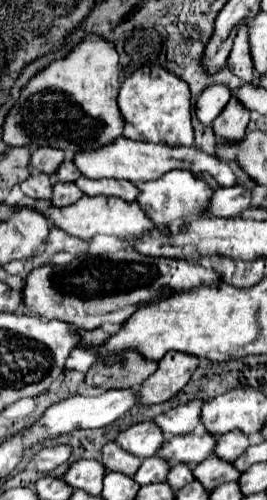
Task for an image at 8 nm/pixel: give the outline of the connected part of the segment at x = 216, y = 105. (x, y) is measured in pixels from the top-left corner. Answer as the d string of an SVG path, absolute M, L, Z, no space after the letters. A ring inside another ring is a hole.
M211 84L199 96L195 104L195 114L203 124L211 124L221 110L227 106L231 98L231 90L227 84Z

